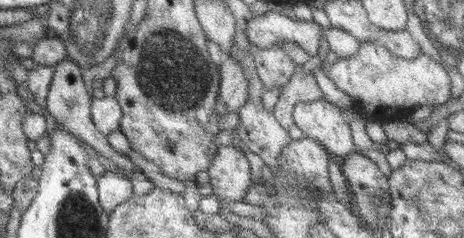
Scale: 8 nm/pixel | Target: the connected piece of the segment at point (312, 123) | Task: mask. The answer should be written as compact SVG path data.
M321 95L312 103L296 104L292 117L304 137L317 140L330 155L343 159L354 151L350 125L342 119L342 111Z

